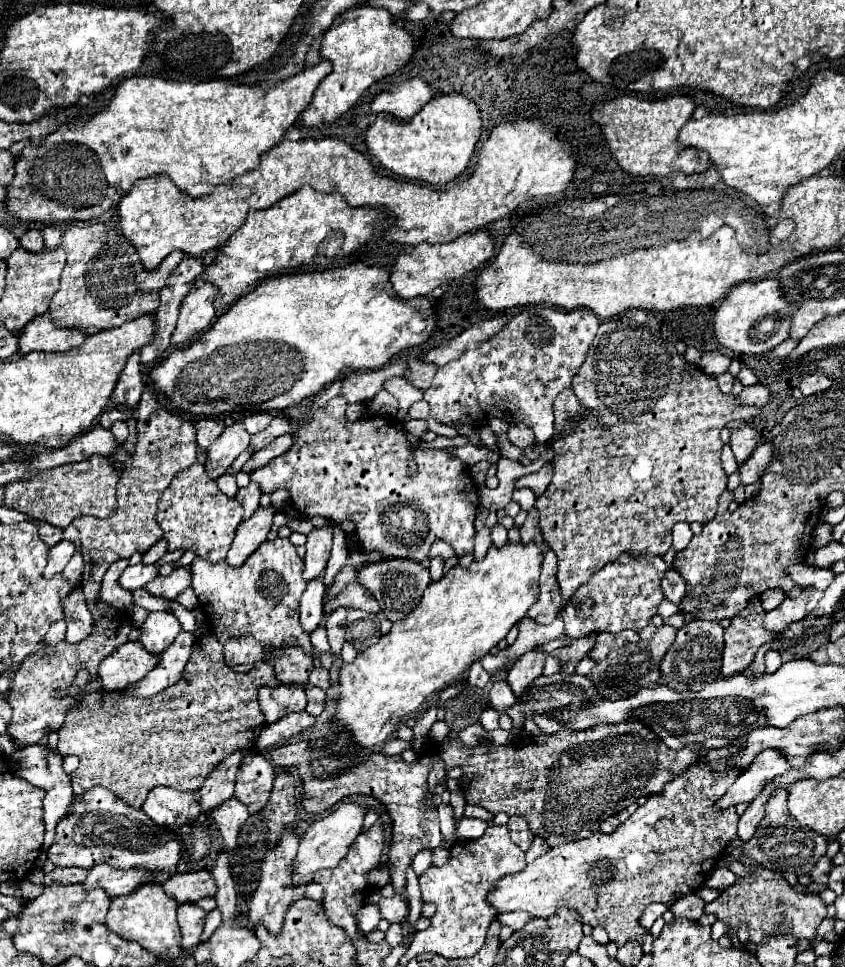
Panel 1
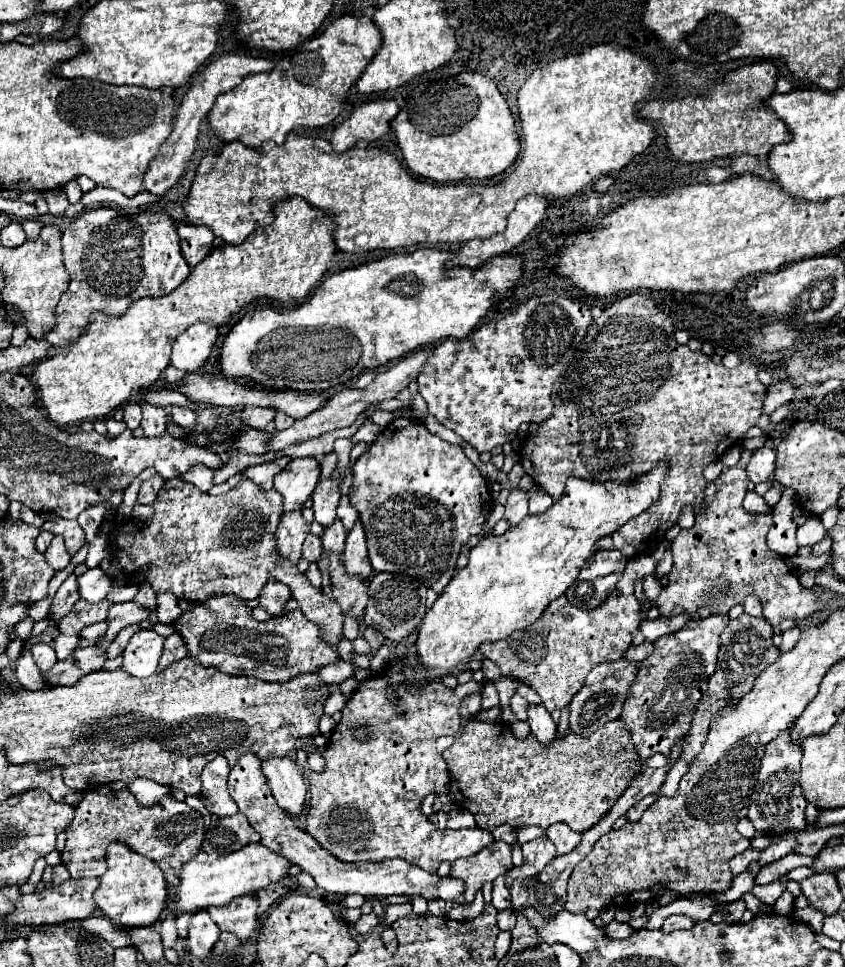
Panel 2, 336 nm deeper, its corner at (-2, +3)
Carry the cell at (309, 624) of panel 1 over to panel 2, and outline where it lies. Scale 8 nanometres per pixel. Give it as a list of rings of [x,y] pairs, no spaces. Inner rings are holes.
[[[336,518],[336,522],[326,528],[322,536],[322,546],[328,554],[340,554],[344,550],[344,540],[346,540],[346,528],[340,522],[340,518]]]

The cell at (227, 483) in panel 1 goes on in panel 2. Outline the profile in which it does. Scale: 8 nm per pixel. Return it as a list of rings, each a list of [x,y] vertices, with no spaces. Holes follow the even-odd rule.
[[[192,466],[184,476],[180,476],[182,480],[186,480],[186,482],[190,482],[190,484],[194,484],[198,490],[202,490],[202,492],[208,492],[212,486],[214,486],[214,482],[212,482],[212,470],[208,468],[208,466]]]

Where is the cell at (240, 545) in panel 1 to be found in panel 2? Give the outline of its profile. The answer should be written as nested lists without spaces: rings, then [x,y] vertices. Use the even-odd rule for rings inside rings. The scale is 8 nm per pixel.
[[[314,456],[294,458],[274,478],[274,490],[284,496],[284,512],[300,510],[320,478],[320,462]]]

